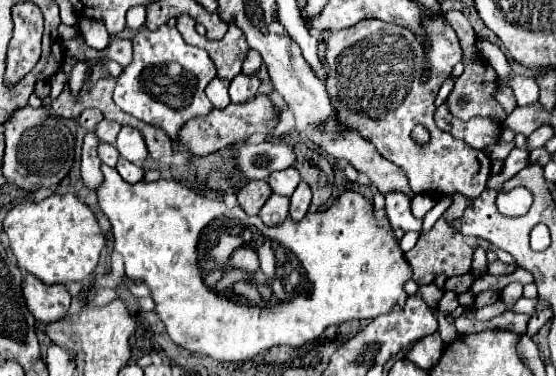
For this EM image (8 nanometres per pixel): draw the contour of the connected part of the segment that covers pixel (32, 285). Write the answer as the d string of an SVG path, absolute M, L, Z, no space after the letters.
M28 275L24 279L22 293L28 309L34 313L36 319L44 323L54 323L56 319L62 319L68 313L72 301L66 285L46 285L34 275Z

